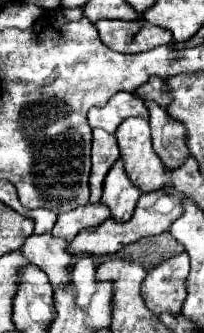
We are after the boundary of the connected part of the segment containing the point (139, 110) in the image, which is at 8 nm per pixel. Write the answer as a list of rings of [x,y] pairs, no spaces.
[[[117,92],[105,106],[89,110],[89,126],[103,128],[109,134],[115,134],[117,126],[129,116],[149,118],[147,108],[141,98],[129,92]]]

